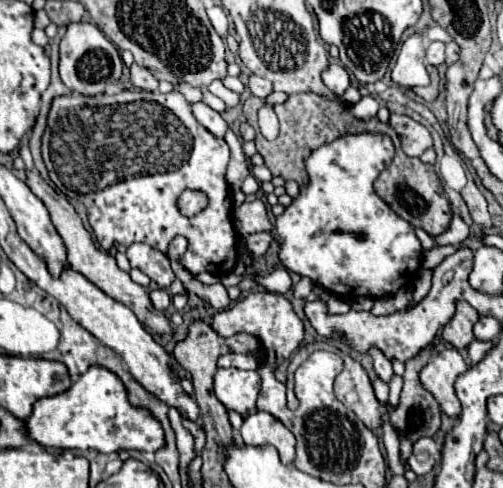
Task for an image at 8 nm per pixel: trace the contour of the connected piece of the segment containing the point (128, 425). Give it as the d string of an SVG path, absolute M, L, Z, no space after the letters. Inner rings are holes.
M92 366L66 392L36 400L32 414L24 420L26 436L44 448L78 448L78 450L146 450L156 452L164 446L164 430L148 410L128 402L120 378L102 366Z

